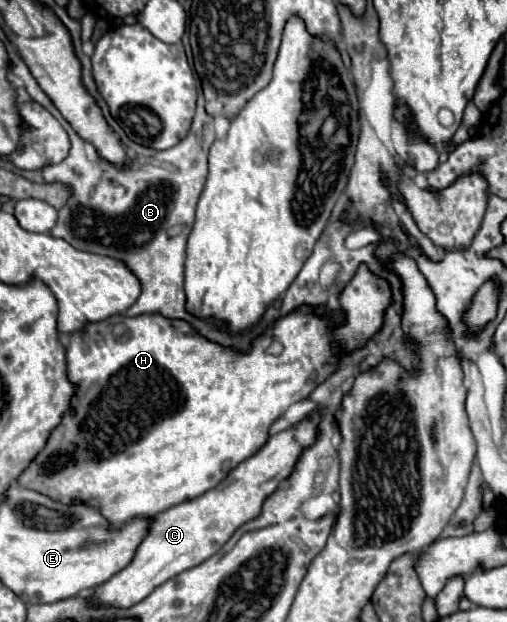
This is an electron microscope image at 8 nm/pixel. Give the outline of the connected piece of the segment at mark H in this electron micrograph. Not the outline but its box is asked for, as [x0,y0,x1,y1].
[17,268,391,530]

